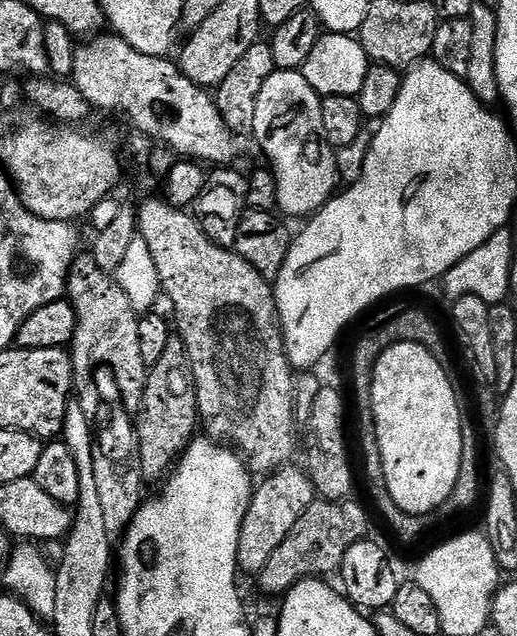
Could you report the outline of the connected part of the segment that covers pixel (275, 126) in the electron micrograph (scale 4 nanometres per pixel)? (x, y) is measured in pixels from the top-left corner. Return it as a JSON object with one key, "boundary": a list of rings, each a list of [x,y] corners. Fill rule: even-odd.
{"boundary":[[[274,70],[267,84],[263,84],[263,92],[259,92],[259,105],[255,108],[255,124],[251,134],[257,137],[262,152],[269,157],[267,166],[273,172],[273,187],[277,190],[277,205],[282,215],[290,214],[301,219],[312,216],[334,197],[338,189],[336,153],[323,136],[321,99],[322,95],[316,94],[311,84],[307,84],[304,73],[295,70]]]}

